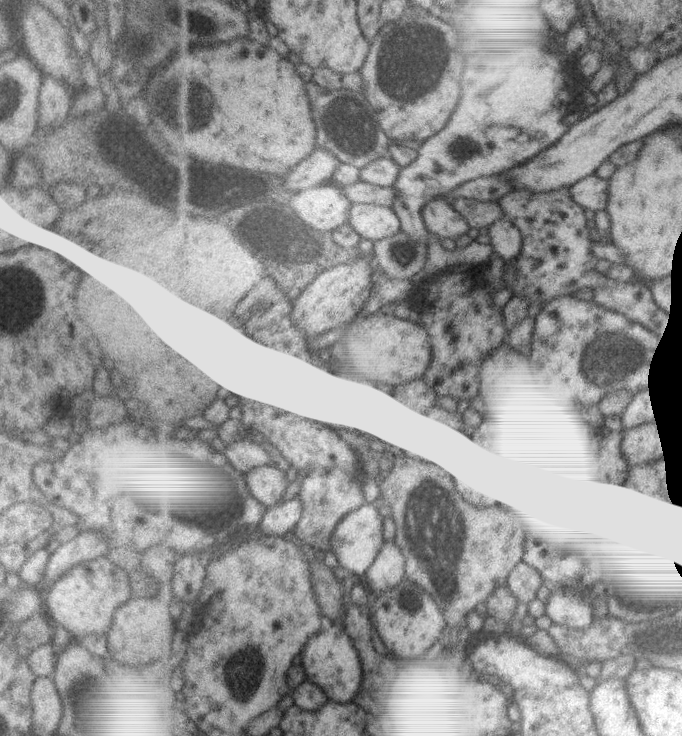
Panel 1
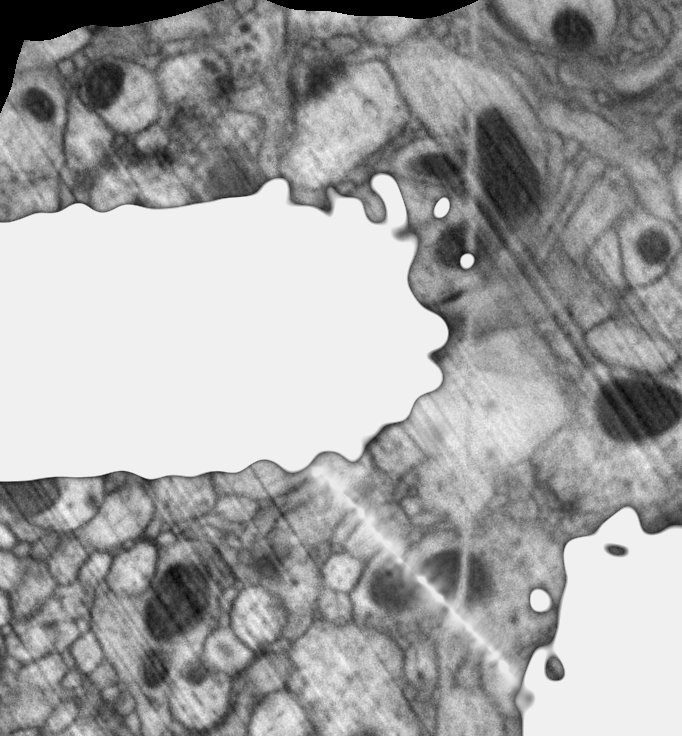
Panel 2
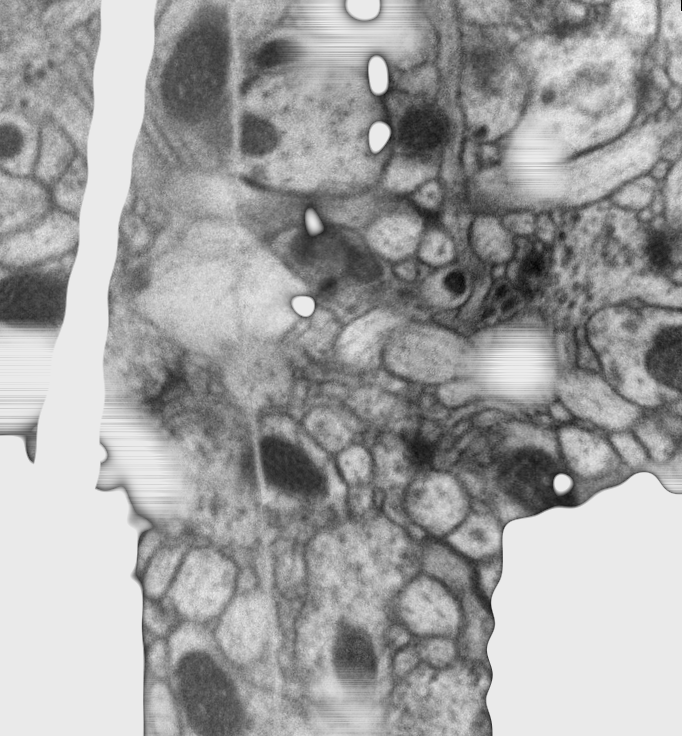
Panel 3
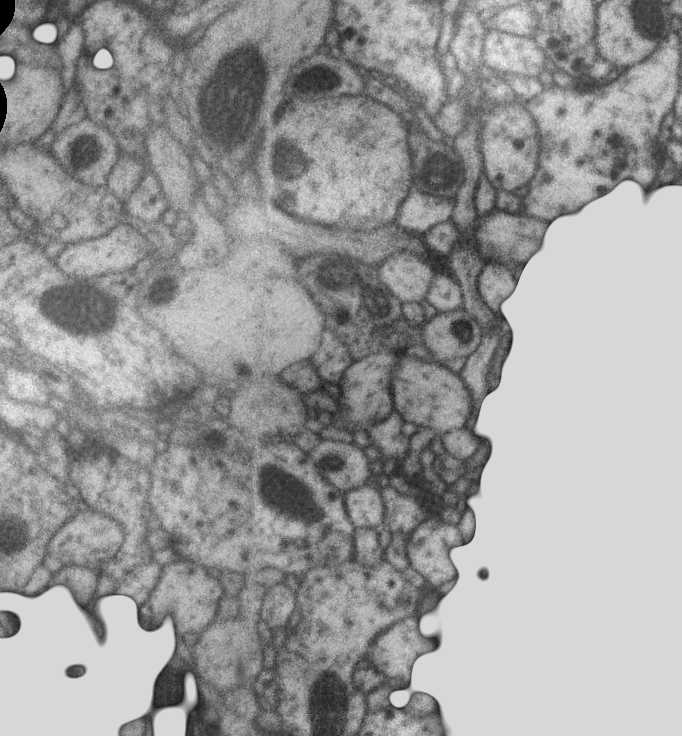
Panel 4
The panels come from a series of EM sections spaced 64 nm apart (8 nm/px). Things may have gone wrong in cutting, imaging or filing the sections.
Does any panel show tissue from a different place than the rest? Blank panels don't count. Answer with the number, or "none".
none

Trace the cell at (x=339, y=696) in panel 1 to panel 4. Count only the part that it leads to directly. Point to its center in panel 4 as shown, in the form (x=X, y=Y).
(x=409, y=651)

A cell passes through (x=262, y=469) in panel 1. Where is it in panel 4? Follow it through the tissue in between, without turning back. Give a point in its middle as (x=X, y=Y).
(x=367, y=507)

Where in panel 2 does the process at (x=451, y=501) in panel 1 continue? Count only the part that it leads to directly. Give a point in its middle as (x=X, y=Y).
(x=148, y=638)

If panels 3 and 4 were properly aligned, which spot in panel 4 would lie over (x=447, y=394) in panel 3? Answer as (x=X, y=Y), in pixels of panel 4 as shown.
(x=457, y=444)

